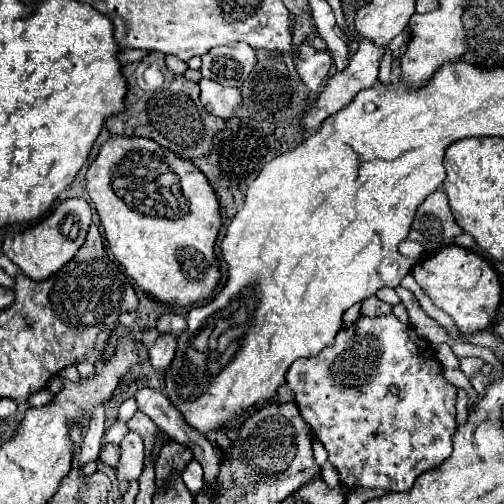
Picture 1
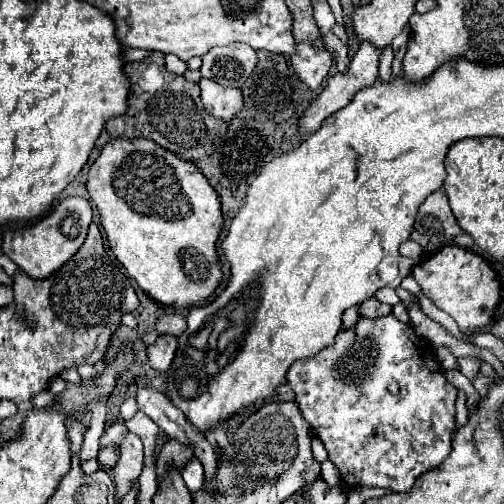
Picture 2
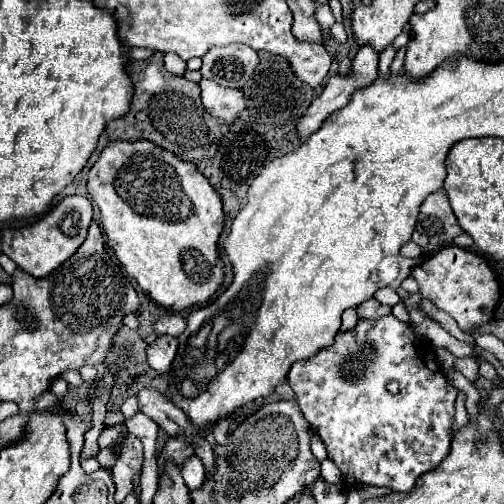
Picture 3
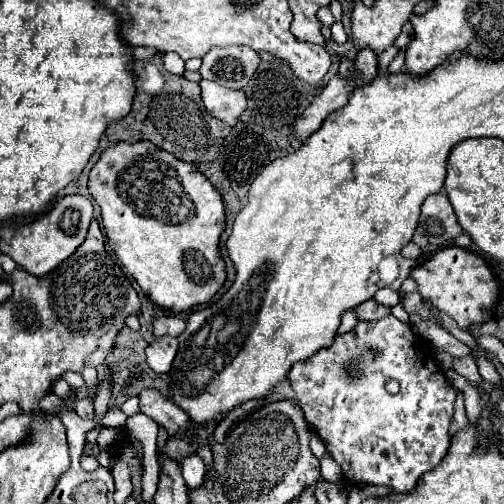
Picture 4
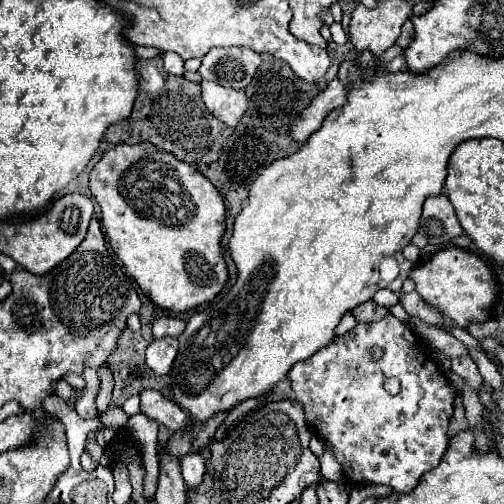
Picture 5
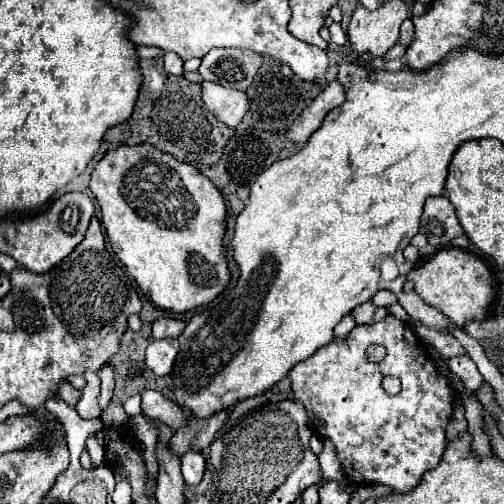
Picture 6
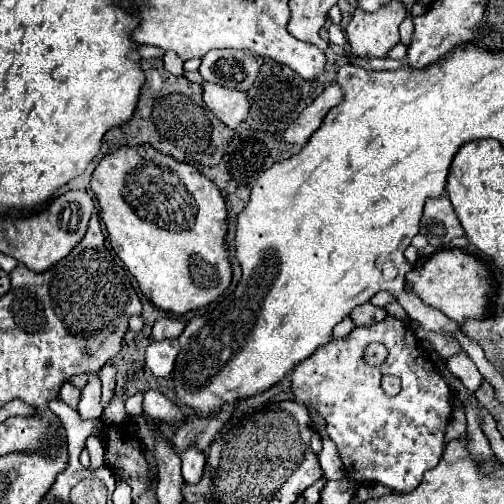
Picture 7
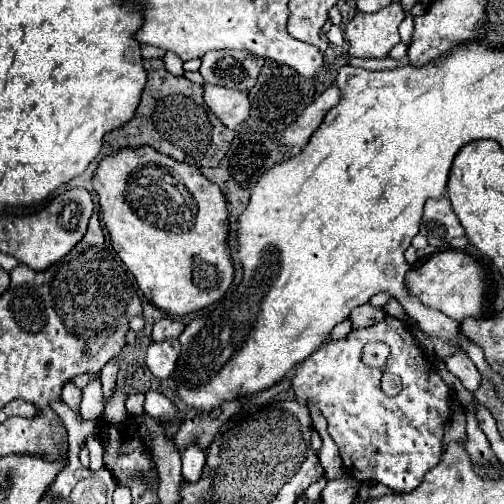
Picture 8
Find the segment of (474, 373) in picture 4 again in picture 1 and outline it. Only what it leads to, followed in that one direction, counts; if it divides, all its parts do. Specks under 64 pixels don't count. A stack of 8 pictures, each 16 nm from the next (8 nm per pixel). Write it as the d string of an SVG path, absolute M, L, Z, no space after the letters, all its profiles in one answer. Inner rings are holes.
M462 358L460 360L460 370L466 376L474 376L482 366L484 366L484 360L482 358Z

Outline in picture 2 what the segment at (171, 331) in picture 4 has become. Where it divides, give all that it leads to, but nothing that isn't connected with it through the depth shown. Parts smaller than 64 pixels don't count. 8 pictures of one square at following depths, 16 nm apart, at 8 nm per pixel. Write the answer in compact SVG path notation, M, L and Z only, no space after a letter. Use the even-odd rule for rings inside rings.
M164 314L158 318L156 322L156 330L158 334L172 334L172 336L180 336L186 328L186 320L180 314Z

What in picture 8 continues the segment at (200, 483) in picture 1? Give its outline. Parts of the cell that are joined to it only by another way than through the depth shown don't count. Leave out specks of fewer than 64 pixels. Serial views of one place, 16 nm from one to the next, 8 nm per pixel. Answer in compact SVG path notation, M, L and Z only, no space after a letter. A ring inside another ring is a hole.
M190 444L182 452L182 476L186 482L198 482L206 464L206 454L198 446Z

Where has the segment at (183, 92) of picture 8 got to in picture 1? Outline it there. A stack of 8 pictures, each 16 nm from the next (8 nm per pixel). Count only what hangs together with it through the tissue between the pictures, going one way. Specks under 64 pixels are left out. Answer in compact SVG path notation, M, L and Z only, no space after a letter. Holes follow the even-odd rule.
M150 52L142 60L126 64L122 68L122 76L128 84L124 110L106 118L110 134L152 138L160 146L176 152L186 160L200 158L210 152L212 138L218 130L224 128L224 122L204 110L198 98L200 88L196 82L188 82L184 76L168 70L164 54Z

